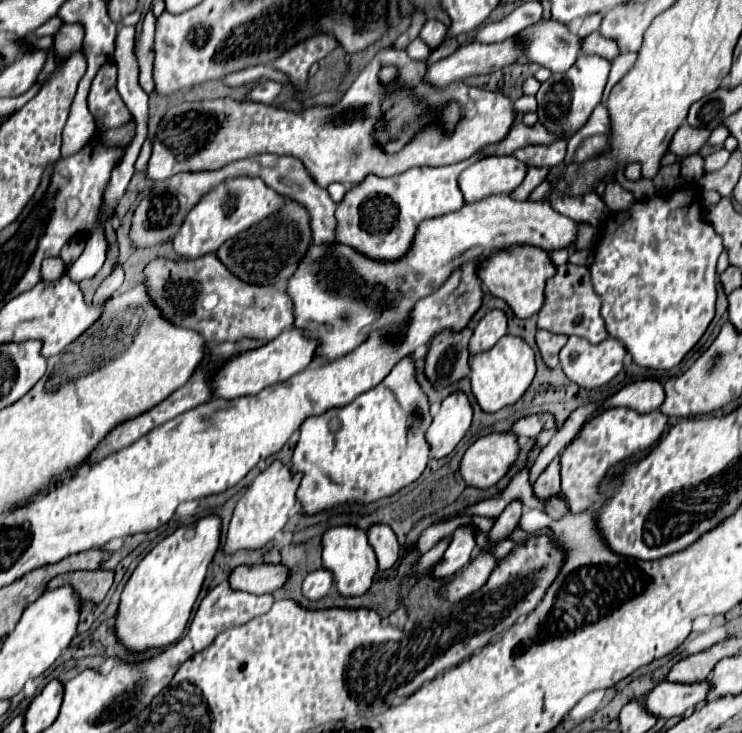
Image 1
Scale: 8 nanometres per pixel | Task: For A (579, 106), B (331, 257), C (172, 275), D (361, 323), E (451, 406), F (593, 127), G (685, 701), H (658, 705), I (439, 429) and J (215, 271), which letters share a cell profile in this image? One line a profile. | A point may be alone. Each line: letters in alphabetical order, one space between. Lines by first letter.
A
B D
C J
E I
F
G H

